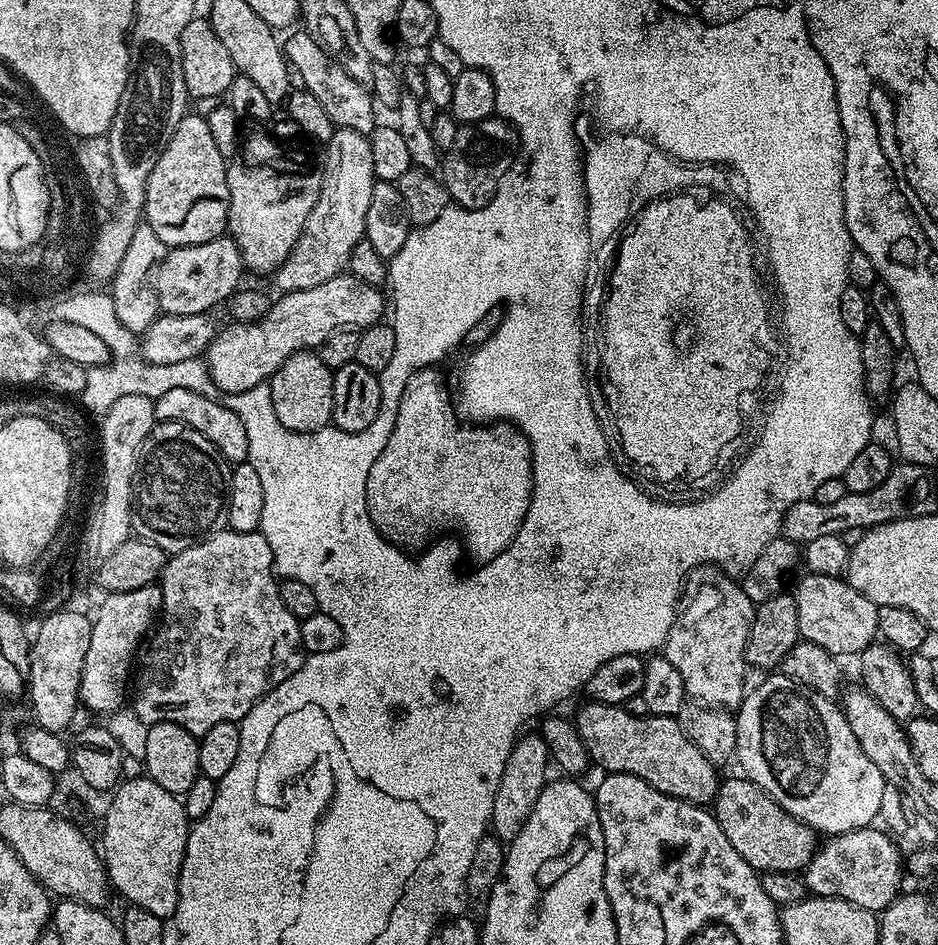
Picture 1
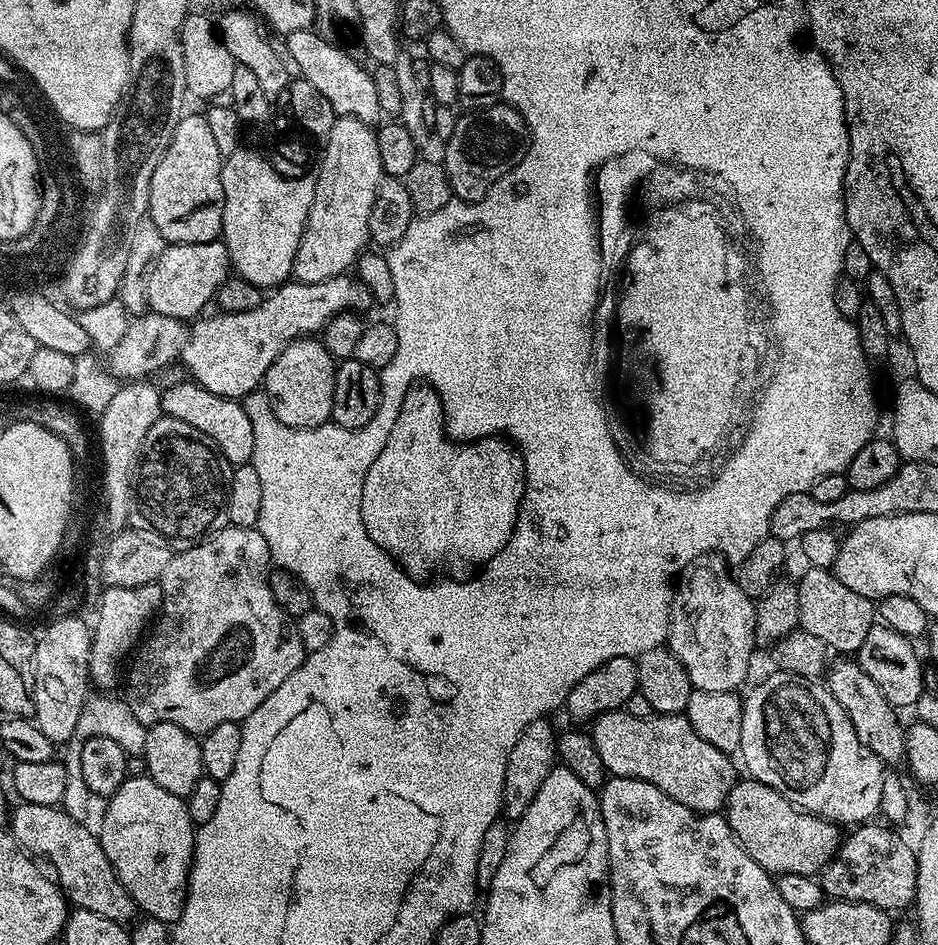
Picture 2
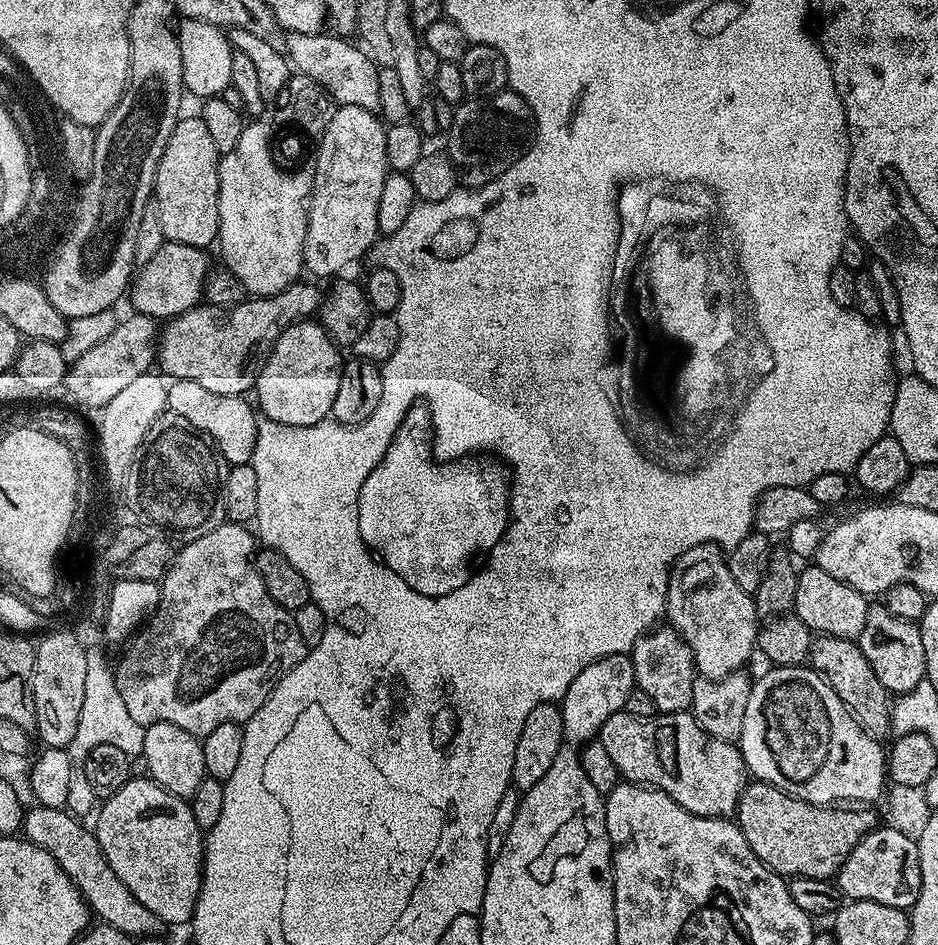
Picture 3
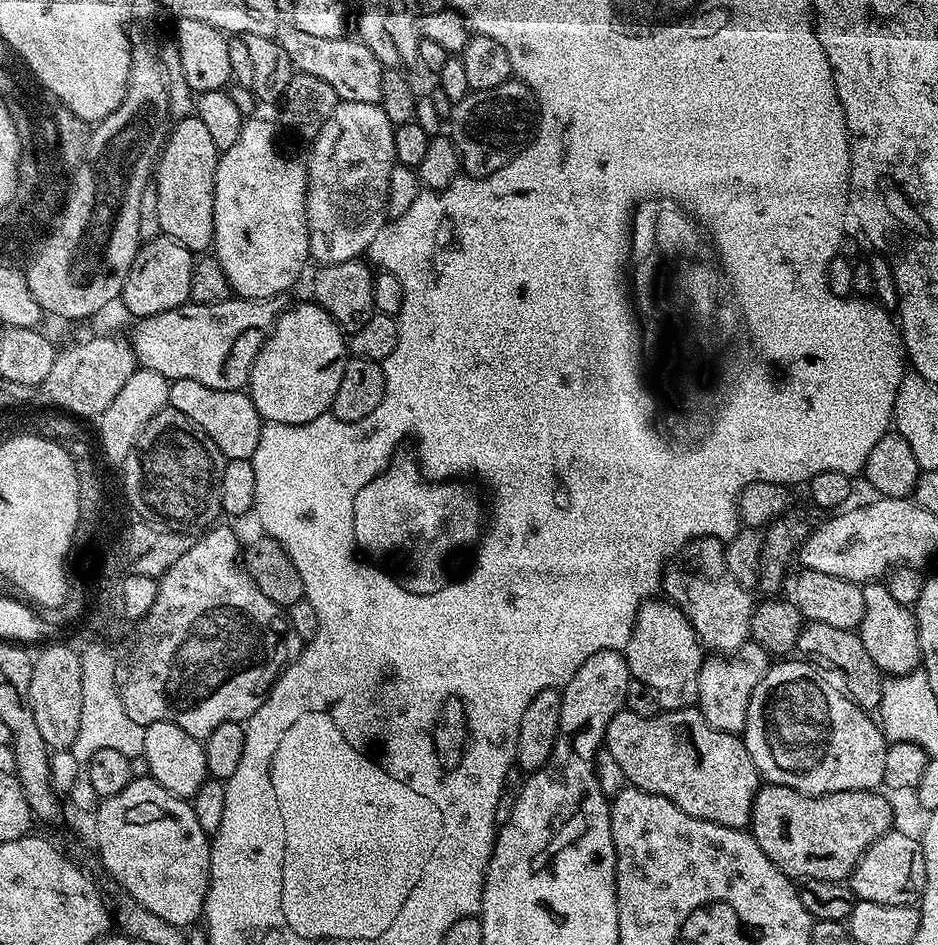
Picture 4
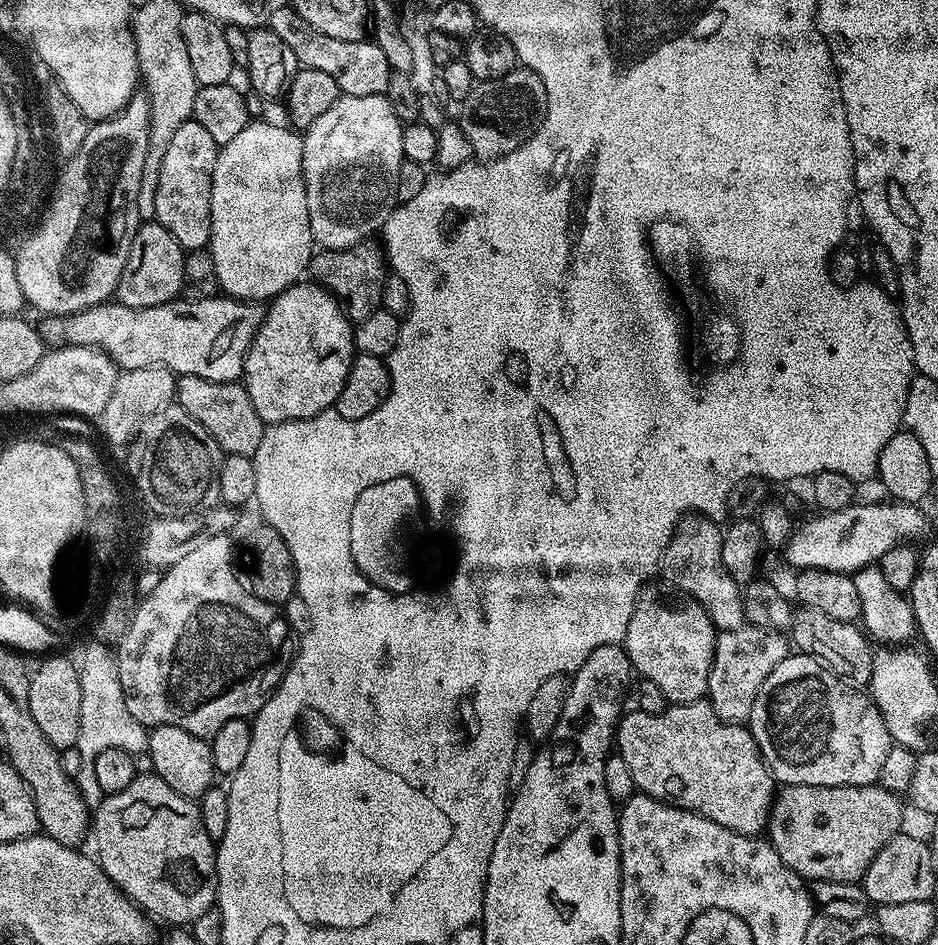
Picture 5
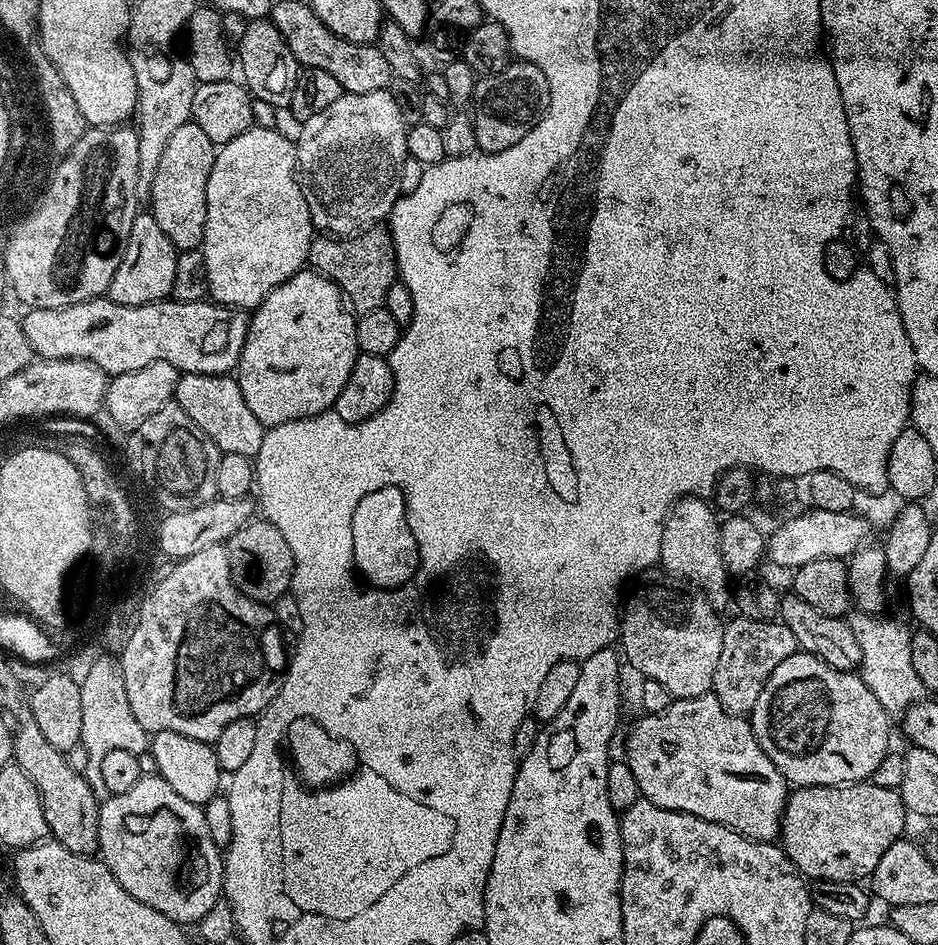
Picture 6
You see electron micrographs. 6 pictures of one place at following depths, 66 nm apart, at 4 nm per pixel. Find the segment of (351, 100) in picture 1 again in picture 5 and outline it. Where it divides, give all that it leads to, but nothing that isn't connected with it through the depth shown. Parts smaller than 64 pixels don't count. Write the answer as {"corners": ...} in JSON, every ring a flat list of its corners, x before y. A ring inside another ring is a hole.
{"corners":[[279,6,273,7,272,14,268,17,267,27,272,28,274,34,278,34,278,38,282,38,282,42,286,42,286,46,290,46,290,50,294,50,294,58,297,65,313,68,314,70,322,70,326,74,330,74,330,78,334,78,334,82,338,82,343,95,385,95,393,70,390,62,386,62,386,54,382,54,382,50,378,50,378,46,371,39,365,38,358,42,342,42,342,38,326,38,326,34,318,34,313,28,309,28,306,21,290,6,284,6,284,8,279,8]]}

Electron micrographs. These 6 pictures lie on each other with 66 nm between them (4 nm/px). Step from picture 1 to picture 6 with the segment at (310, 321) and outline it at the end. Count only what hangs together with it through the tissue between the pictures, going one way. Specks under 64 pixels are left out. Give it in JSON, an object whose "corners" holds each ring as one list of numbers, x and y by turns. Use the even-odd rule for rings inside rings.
{"corners":[[101,298,65,308,30,308,23,314,24,337,37,357,45,360,88,360,109,377,142,370,142,366,150,366,150,362,170,362,170,366,182,374,193,372,222,376,231,373,239,365,249,322,249,317,241,309,228,308,207,299,181,302,169,298,146,306,122,306]]}

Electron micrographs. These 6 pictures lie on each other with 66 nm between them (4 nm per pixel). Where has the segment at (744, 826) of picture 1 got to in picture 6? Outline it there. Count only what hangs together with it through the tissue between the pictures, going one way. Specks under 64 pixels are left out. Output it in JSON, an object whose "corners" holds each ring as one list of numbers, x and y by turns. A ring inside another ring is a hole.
{"corners":[[871,782,831,784,830,786,796,786,788,793,784,819,780,826,779,843,792,860,797,872,809,881,864,882,871,877,882,854,905,835,906,809,899,791]]}

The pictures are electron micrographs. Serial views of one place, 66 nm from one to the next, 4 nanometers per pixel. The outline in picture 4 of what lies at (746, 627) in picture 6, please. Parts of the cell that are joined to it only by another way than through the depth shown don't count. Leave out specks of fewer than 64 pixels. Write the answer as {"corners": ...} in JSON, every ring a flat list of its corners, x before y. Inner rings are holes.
{"corners":[[753,640,731,654,716,654,705,659,698,674,698,710,706,718,708,725,719,732,743,733,749,700,771,664,771,655]]}

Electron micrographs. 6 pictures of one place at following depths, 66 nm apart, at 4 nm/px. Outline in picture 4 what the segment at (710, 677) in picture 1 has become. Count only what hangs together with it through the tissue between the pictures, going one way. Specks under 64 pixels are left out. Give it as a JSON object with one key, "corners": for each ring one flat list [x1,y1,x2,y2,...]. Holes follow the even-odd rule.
{"corners":[[713,536,692,540,667,565,662,592,671,603,678,605,696,631,705,649,716,654,736,652,752,635,753,593,741,586,730,574,724,557,725,541]]}

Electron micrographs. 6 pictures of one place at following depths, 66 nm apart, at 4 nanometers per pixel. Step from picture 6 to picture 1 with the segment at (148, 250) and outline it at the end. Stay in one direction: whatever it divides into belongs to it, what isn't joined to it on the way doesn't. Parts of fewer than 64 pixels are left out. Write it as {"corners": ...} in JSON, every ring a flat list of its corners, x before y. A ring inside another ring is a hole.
{"corners":[[225,234,214,238,210,242,202,242,198,246,182,246,173,248,164,260,161,260,155,273,154,283,156,297,160,303,160,311,165,316,185,316,186,314,208,314,223,305,241,287,240,279,246,276,244,259,232,237]]}

